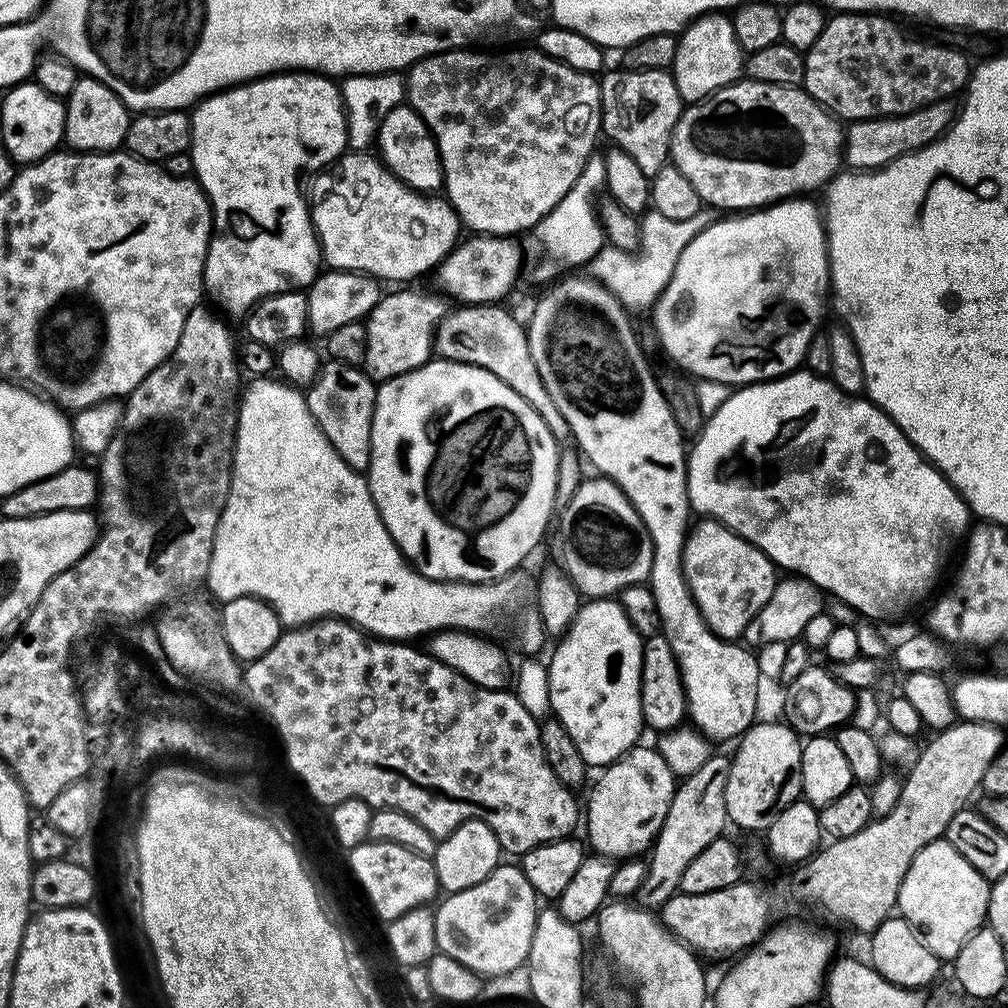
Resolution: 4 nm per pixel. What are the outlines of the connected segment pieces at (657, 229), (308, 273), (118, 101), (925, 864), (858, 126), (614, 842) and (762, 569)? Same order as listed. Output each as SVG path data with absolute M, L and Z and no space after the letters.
M711 206L701 207L698 213L685 221L674 222L657 211L649 209L640 221L640 247L638 254L622 251L611 246L604 247L590 263L591 277L596 279L629 311L635 312L645 306L651 307L663 292L673 272L682 250L695 237L719 220L719 211Z
M297 70L291 74L273 74L205 96L191 109L190 119L192 121L192 146L190 149L192 170L204 195L208 197L208 203L212 206L214 221L212 241L208 243L206 266L204 267L205 293L209 297L212 295L220 303L221 309L219 308L219 311L221 313L229 312L232 316L244 318L259 300L264 300L267 296L273 296L279 292L295 292L307 289L321 271L322 257L320 255L320 242L316 238L316 227L312 225L310 204L306 199L305 189L304 192L300 189L300 171L303 168L321 167L320 169L323 169L339 160L348 148L348 118L344 114L344 97L341 96L339 87L329 77L309 74L303 70Z
M87 74L81 75L80 81L66 98L63 143L73 152L117 151L124 144L131 117L122 98L118 98L110 86Z
M941 838L926 845L914 862L910 862L910 870L906 870L906 878L902 878L898 912L919 929L924 944L940 961L952 962L964 943L978 929L985 927L989 887L989 881L958 854L954 846Z
M946 100L936 104L928 104L925 108L914 110L910 114L901 116L883 116L873 120L854 120L847 125L844 138L844 155L847 167L852 170L871 170L885 168L892 160L906 155L908 152L917 152L932 144L939 136L948 131L953 119L953 105Z
M637 746L619 760L607 765L596 780L586 804L588 840L591 851L613 862L647 853L656 843L656 836L666 822L666 810L676 793L678 777L666 766L666 758L655 747Z
M701 519L701 524L693 523L684 538L684 549L680 555L680 569L684 572L684 581L688 584L690 594L710 630L716 636L733 642L739 641L748 629L748 624L766 606L770 594L774 594L774 586L778 579L778 569L772 559L756 547L744 540L736 532L731 532L718 520Z

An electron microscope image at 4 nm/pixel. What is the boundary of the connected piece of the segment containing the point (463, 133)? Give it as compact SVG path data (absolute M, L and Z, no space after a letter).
M529 46L529 48L524 48L521 52L472 52L471 47L467 48L455 48L449 52L439 52L433 56L427 56L422 58L418 62L414 62L412 67L407 69L406 72L406 103L409 108L412 108L419 114L422 118L422 122L426 122L426 126L430 130L430 134L434 138L436 143L436 149L440 155L440 165L444 171L444 183L442 185L443 191L448 191L446 193L446 199L449 204L451 204L452 209L456 211L456 217L460 219L461 225L469 233L479 234L482 236L510 236L515 237L516 232L527 233L535 224L546 214L550 213L550 210L554 210L554 206L557 206L558 202L562 201L571 187L574 186L582 174L583 167L586 166L587 160L591 158L592 154L597 151L598 146L596 146L596 139L601 139L602 136L602 121L600 118L600 81L591 72L579 72L578 70L570 70L570 66L566 66L562 62L558 62L554 58L550 58L546 53L537 50L535 47Z

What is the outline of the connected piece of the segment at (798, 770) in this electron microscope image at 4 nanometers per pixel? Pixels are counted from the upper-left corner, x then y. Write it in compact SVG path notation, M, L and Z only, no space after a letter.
M757 722L748 728L739 737L740 745L736 753L731 753L730 763L724 778L724 805L729 821L748 832L767 833L769 826L794 801L801 799L804 787L802 786L802 740L801 737L788 727L787 723L763 724Z

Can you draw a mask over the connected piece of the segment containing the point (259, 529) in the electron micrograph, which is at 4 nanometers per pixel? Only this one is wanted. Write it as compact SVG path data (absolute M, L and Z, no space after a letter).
M253 379L253 384L243 389L242 399L238 404L236 446L232 453L232 481L226 498L226 506L222 510L222 518L218 522L206 581L206 588L213 592L211 595L220 602L243 596L256 596L260 600L265 600L280 615L280 623L284 626L303 626L325 618L339 618L356 625L361 632L366 632L373 638L397 642L412 642L415 641L415 636L425 635L424 637L427 637L429 634L445 630L463 630L473 634L484 634L487 633L487 628L494 627L496 620L492 616L506 611L516 600L515 579L517 577L509 574L503 580L494 580L486 584L467 584L461 580L431 580L416 571L408 563L408 559L401 554L390 530L386 530L378 514L378 506L374 502L372 491L368 488L367 479L361 473L354 471L333 450L328 439L322 434L322 430L314 422L308 409L305 393L287 382L272 379Z

